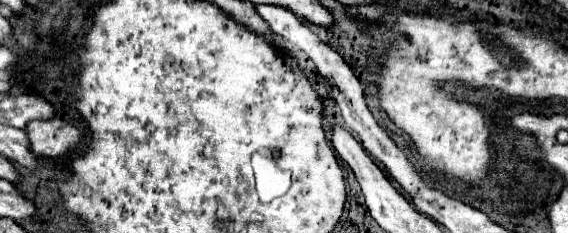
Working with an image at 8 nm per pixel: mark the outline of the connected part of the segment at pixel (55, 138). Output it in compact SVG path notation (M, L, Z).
M62 118L52 120L32 120L26 126L30 150L34 150L36 156L64 156L70 152L78 142L82 132L68 124Z

